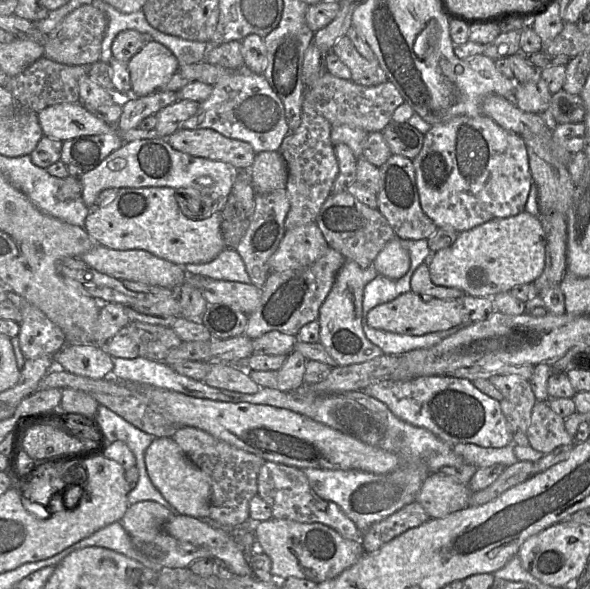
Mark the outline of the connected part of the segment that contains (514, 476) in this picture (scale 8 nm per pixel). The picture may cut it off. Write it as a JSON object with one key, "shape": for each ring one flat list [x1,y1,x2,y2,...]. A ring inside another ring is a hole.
{"shape":[[518,460,513,465,506,467,491,485,478,492,474,492,469,500,468,506,480,506,486,504,508,489,527,480,534,474,534,462]]}

